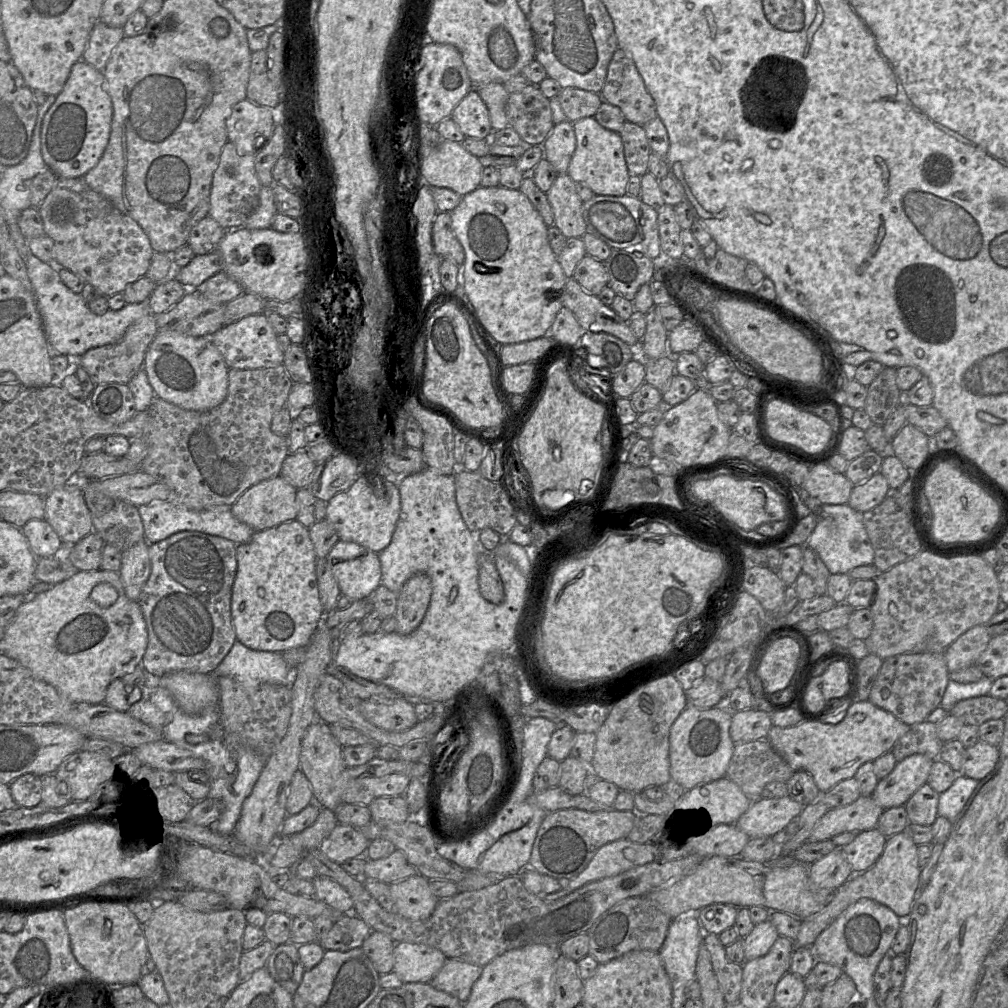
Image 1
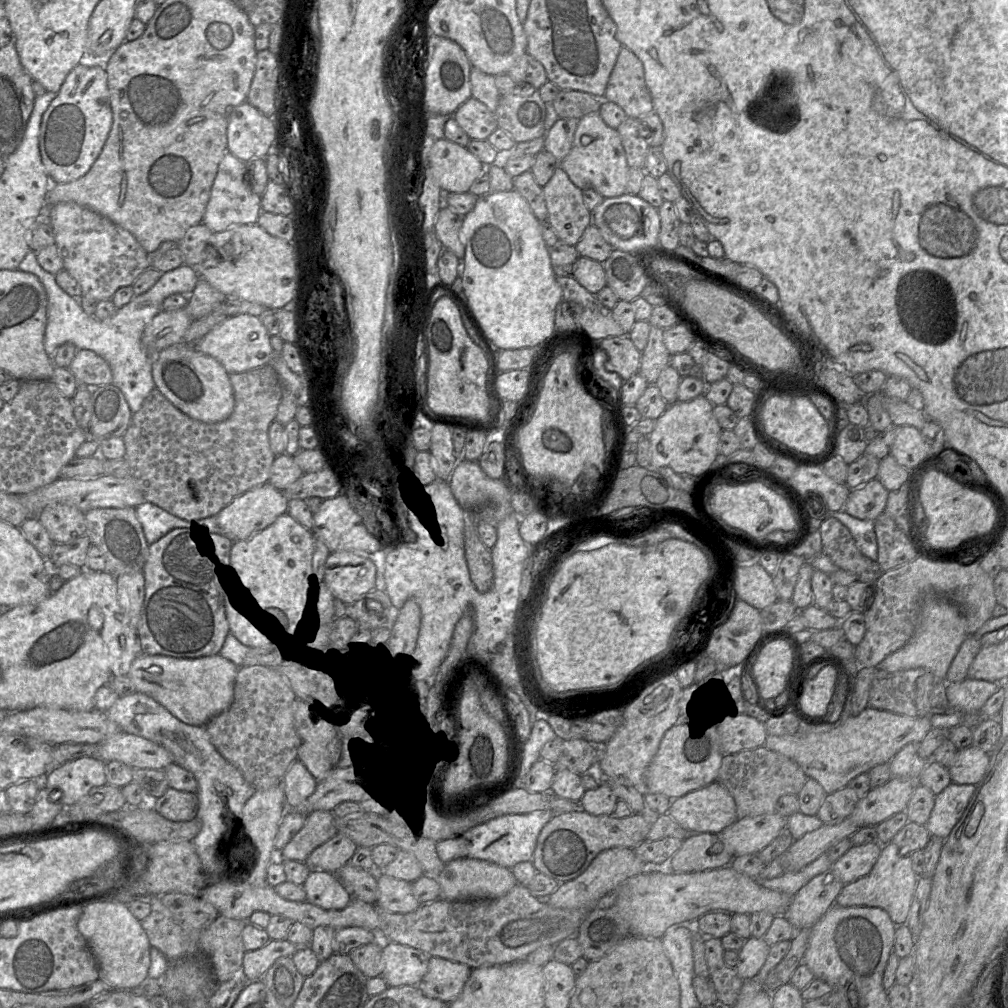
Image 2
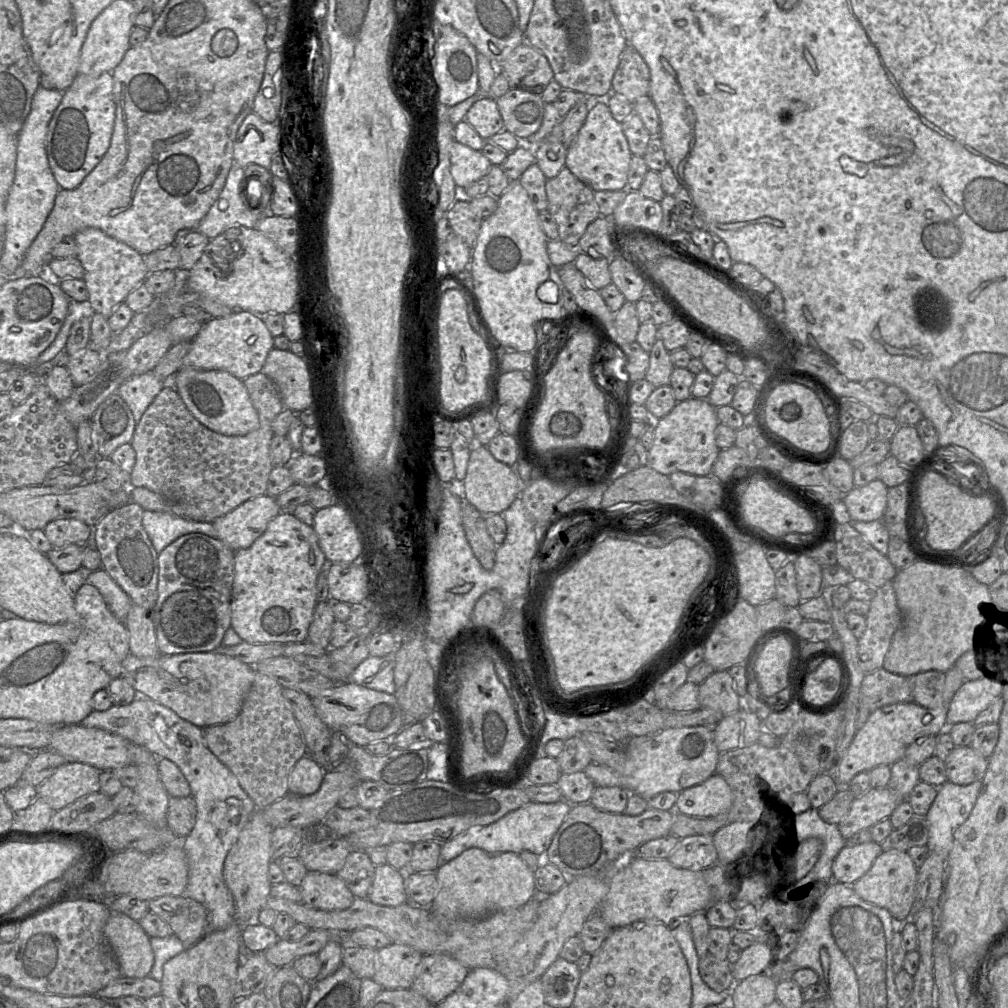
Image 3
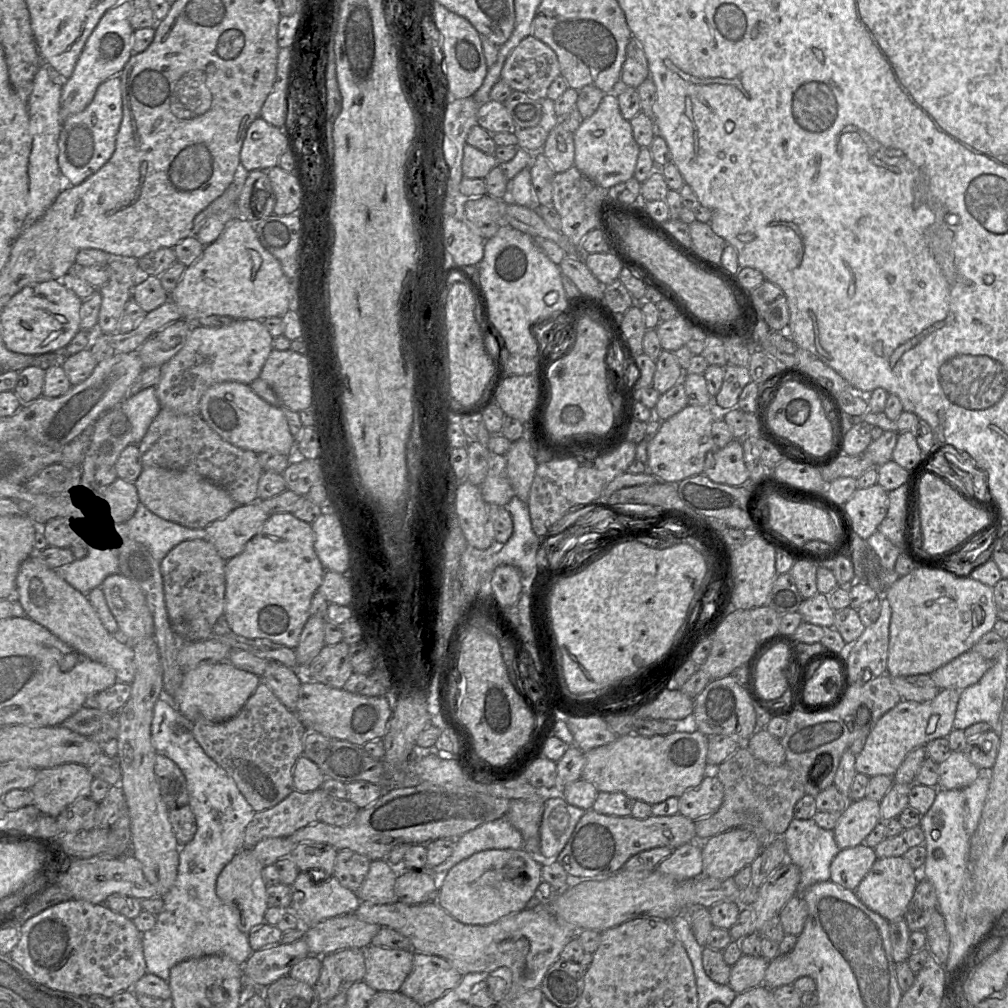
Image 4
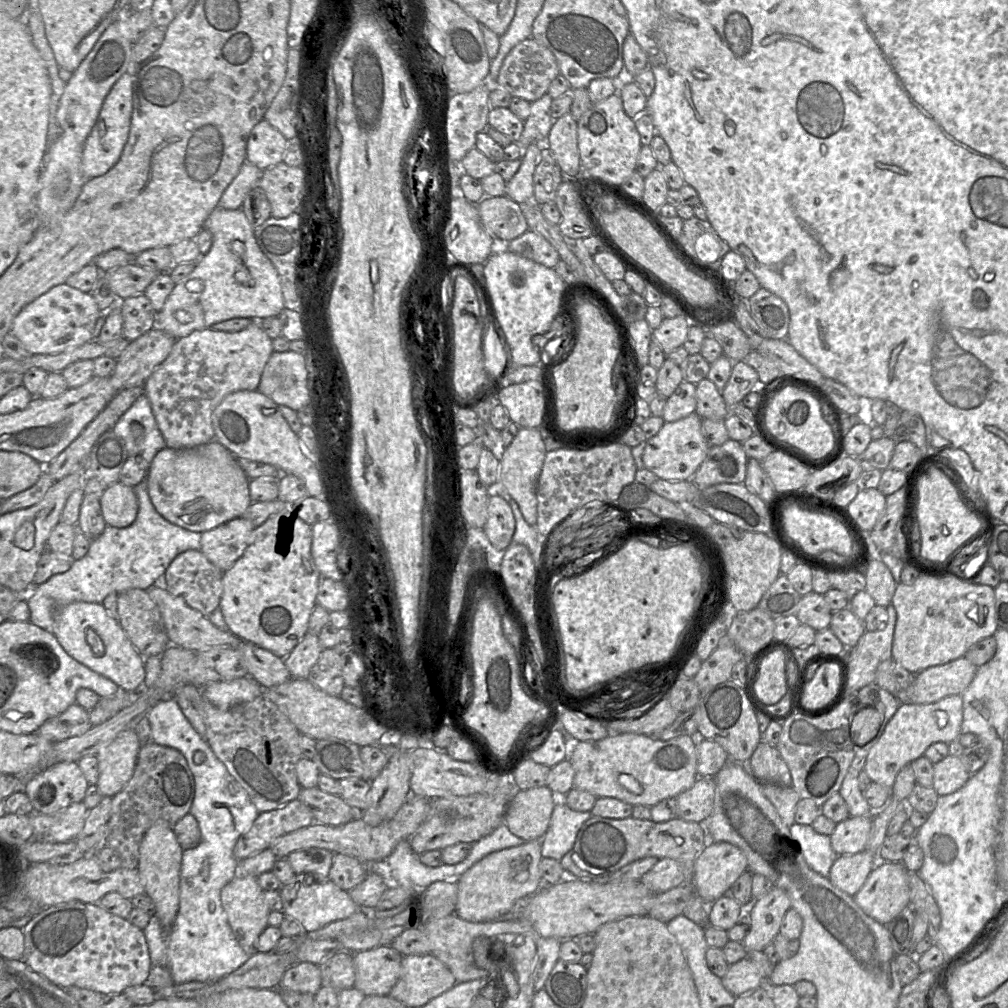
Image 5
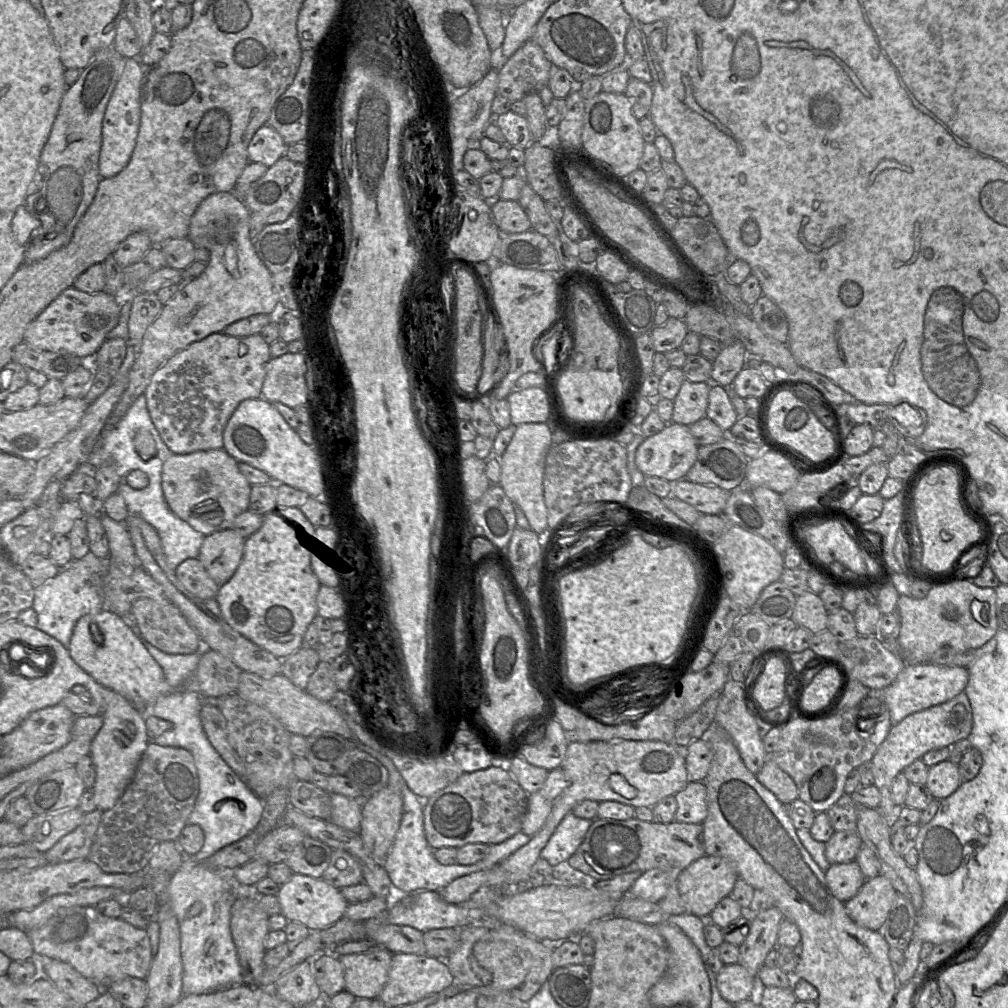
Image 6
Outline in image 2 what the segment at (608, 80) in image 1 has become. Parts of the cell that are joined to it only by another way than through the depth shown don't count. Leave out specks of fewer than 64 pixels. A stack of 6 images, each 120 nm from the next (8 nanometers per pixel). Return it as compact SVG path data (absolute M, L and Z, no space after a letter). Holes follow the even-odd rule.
M626 47L620 49L609 76L604 100L620 106L627 117L638 119L653 111L652 98L646 85L643 64Z

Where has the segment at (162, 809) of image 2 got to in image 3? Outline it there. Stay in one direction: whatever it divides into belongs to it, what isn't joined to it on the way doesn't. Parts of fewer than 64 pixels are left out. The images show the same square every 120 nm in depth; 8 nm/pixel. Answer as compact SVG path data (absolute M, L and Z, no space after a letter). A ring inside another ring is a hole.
M190 795L185 798L169 798L167 826L179 839L192 831L196 821L196 802Z

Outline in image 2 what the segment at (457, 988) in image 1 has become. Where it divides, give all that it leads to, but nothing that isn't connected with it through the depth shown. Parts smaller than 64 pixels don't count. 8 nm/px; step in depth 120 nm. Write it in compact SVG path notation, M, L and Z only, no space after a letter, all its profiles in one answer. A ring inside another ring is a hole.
M431 956L427 972L417 986L424 995L449 1004L460 996L471 972L466 964Z

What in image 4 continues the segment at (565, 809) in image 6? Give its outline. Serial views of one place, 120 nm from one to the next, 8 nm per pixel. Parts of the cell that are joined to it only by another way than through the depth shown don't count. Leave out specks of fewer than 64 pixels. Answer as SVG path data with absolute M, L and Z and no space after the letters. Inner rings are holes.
M683 726L667 735L644 737L618 736L613 742L585 752L581 778L592 783L598 792L621 792L633 800L654 805L670 797L679 798L686 790L698 786L709 770L706 756L708 736L691 726ZM523 849L483 850L457 863L443 877L439 879L439 888L438 888L437 898L435 902L437 902L453 918L455 918L461 923L467 925L488 925L499 920L502 917L526 909L527 902L539 890L539 885L542 882L541 867L542 867L541 860L538 859L536 856L530 855L529 853L525 852Z

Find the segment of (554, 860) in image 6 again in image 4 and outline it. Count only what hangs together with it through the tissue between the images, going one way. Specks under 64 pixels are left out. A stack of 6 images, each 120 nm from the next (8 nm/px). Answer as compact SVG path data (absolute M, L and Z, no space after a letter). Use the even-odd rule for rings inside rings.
M558 792L550 793L544 800L538 859L555 860L585 813L584 809L570 805Z

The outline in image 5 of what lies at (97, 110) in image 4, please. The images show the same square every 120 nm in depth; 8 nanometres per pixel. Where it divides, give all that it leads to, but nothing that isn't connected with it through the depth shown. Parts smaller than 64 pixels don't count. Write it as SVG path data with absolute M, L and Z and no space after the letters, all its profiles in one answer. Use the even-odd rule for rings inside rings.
M125 72L105 97L98 119L87 137L82 154L81 170L86 179L107 173L119 160L127 142L132 116L132 74Z

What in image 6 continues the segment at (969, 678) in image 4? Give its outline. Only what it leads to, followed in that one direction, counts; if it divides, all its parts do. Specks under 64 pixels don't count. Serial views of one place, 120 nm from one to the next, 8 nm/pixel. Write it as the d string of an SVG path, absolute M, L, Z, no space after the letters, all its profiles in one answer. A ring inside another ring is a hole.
M934 663L906 665L896 679L883 689L870 689L869 697L878 698L887 707L891 724L906 716L951 700L964 691L969 678L968 669L960 666L943 666Z

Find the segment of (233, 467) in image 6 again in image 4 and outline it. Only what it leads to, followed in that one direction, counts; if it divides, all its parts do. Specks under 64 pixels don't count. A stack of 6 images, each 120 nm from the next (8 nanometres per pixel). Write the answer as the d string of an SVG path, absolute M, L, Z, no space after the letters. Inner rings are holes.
M145 466L133 482L141 504L157 516L189 528L206 528L236 508L237 503L222 487L195 472Z

